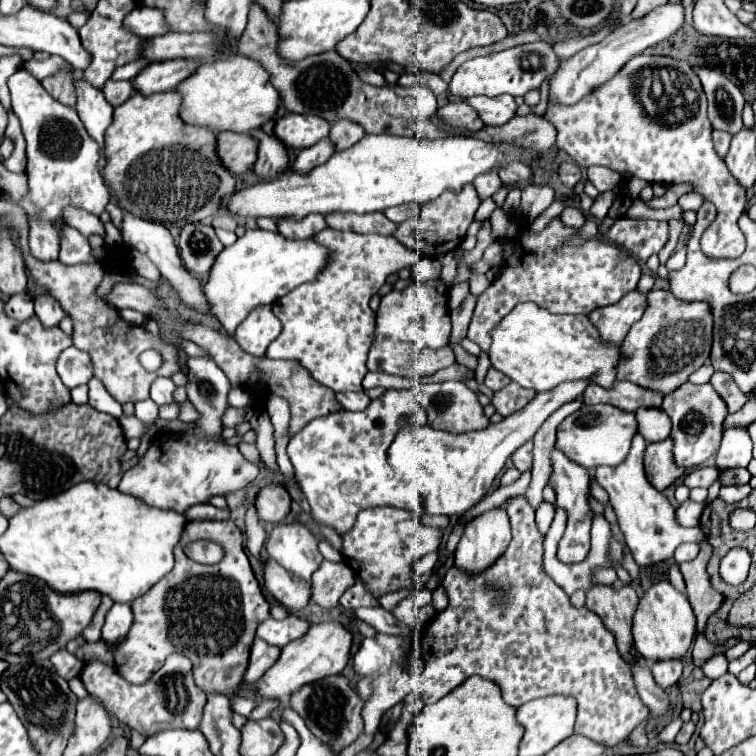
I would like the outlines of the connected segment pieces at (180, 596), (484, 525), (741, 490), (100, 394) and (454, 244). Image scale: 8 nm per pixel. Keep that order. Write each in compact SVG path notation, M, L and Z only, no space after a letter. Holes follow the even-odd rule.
M231 519L185 523L183 539L175 545L173 571L137 597L131 607L135 621L129 633L111 649L115 669L123 679L129 683L145 683L147 677L163 667L171 653L183 653L193 663L197 687L205 693L225 695L237 691L247 669L255 629L269 617L269 603L243 551L243 535ZM197 539L223 545L227 557L217 565L201 565L187 559L183 547Z
M485 511L465 525L455 551L455 565L469 573L477 573L493 565L493 561L507 549L509 541L511 531L507 511Z
M733 485L733 487L721 487L719 497L727 503L737 503L741 499L745 499L751 493L749 485Z
M91 377L91 381L87 383L89 387L89 403L93 405L93 409L99 409L103 413L109 413L113 417L121 417L123 411L121 411L121 405L109 397L105 385L97 379L97 377Z
M467 185L461 193L457 193L457 195L455 193L443 193L441 199L435 199L429 205L437 205L437 207L425 207L425 209L421 207L417 217L397 225L397 229L393 233L395 239L399 243L403 243L407 249L415 251L419 255L419 259L437 259L439 255L455 251L461 245L469 225L475 221L475 211L479 209L481 199L479 199L475 187Z

